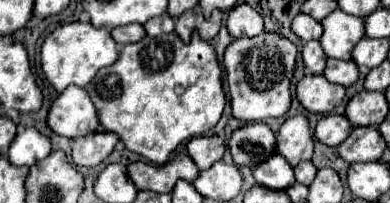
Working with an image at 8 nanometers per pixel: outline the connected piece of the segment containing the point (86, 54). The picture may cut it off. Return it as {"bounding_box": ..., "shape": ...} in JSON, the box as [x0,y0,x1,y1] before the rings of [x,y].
{"bounding_box":[41,21,119,93],"shape":[[[75,21],[57,27],[41,47],[41,67],[47,81],[61,93],[69,85],[87,87],[99,69],[113,65],[119,59],[119,49],[111,31],[105,27],[93,27],[89,21]]]}

